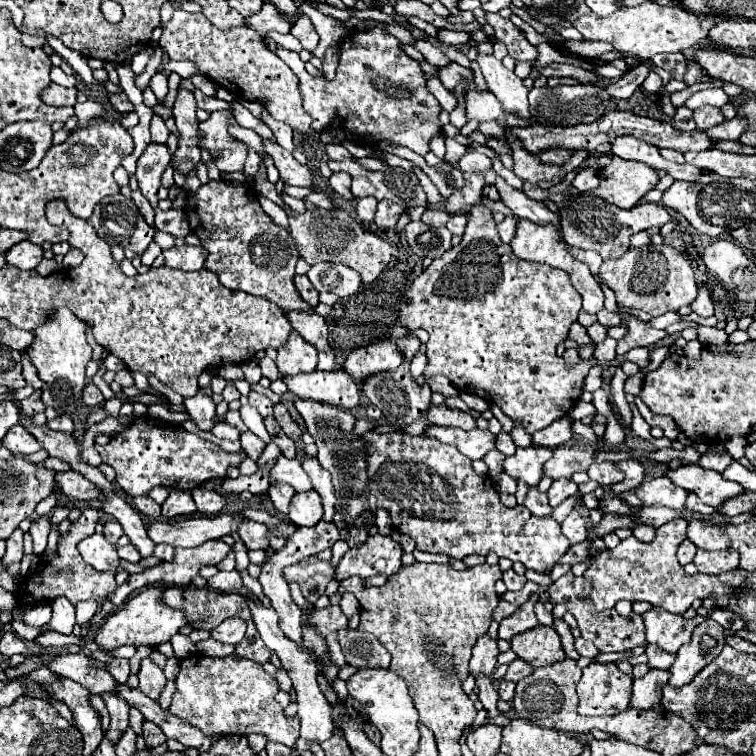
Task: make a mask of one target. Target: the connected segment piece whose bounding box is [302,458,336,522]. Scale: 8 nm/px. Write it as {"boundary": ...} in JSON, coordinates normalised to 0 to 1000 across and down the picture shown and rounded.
{"boundary":[[[405,606],[399,611],[405,627],[410,630],[413,635],[413,643],[415,648],[423,653],[426,659],[426,667],[429,667],[429,688],[431,690],[439,690],[442,685],[442,677],[444,677],[444,651],[442,651],[442,643],[439,643],[439,630],[434,622],[429,622],[423,616],[423,611],[418,606]]]}

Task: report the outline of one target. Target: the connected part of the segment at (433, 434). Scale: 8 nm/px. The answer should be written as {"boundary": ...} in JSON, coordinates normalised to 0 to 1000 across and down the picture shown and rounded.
{"boundary":[[[574,561],[563,566],[563,579],[574,579],[585,587],[601,587],[606,598],[611,598],[622,608],[638,608],[640,601],[653,593],[656,582],[656,577],[646,569],[627,566],[624,571],[616,571],[611,566],[582,566]]]}

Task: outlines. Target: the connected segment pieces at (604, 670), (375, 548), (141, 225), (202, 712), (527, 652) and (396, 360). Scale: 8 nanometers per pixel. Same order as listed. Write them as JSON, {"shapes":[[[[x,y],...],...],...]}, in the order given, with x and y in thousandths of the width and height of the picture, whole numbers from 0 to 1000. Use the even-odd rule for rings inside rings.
{"shapes":[[[[780,876],[765,902],[765,939],[772,947],[812,947],[833,931],[836,894],[817,886],[812,876]]],[[[495,706],[476,725],[463,725],[444,751],[444,767],[463,762],[487,765],[495,759],[519,762],[532,751],[532,722],[516,709]]],[[[161,257],[135,262],[119,286],[119,296],[138,320],[175,331],[183,339],[196,328],[206,307],[190,294],[180,270]]],[[[259,862],[238,876],[233,915],[222,939],[243,955],[265,963],[272,974],[328,974],[339,968],[389,989],[397,952],[394,947],[376,947],[373,934],[362,926],[368,913],[368,902],[357,897],[341,876],[320,873],[312,868],[280,870]]],[[[709,828],[698,836],[683,839],[677,844],[677,860],[683,862],[685,870],[704,881],[725,881],[735,873],[746,873],[749,865],[741,854],[741,841],[733,831],[720,831]]],[[[503,450],[487,458],[479,458],[460,468],[455,479],[455,492],[471,505],[481,508],[489,497],[500,492],[524,489],[532,481],[532,468],[516,450]]]]}

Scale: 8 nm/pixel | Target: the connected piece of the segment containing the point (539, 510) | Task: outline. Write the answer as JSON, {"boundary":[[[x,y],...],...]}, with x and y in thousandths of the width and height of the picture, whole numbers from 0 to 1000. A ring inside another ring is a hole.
{"boundary":[[[709,643],[698,646],[693,669],[698,669],[698,675],[704,675],[704,680],[709,680],[712,685],[725,685],[730,680],[730,669],[725,667],[725,656],[720,651],[712,651]]]}

